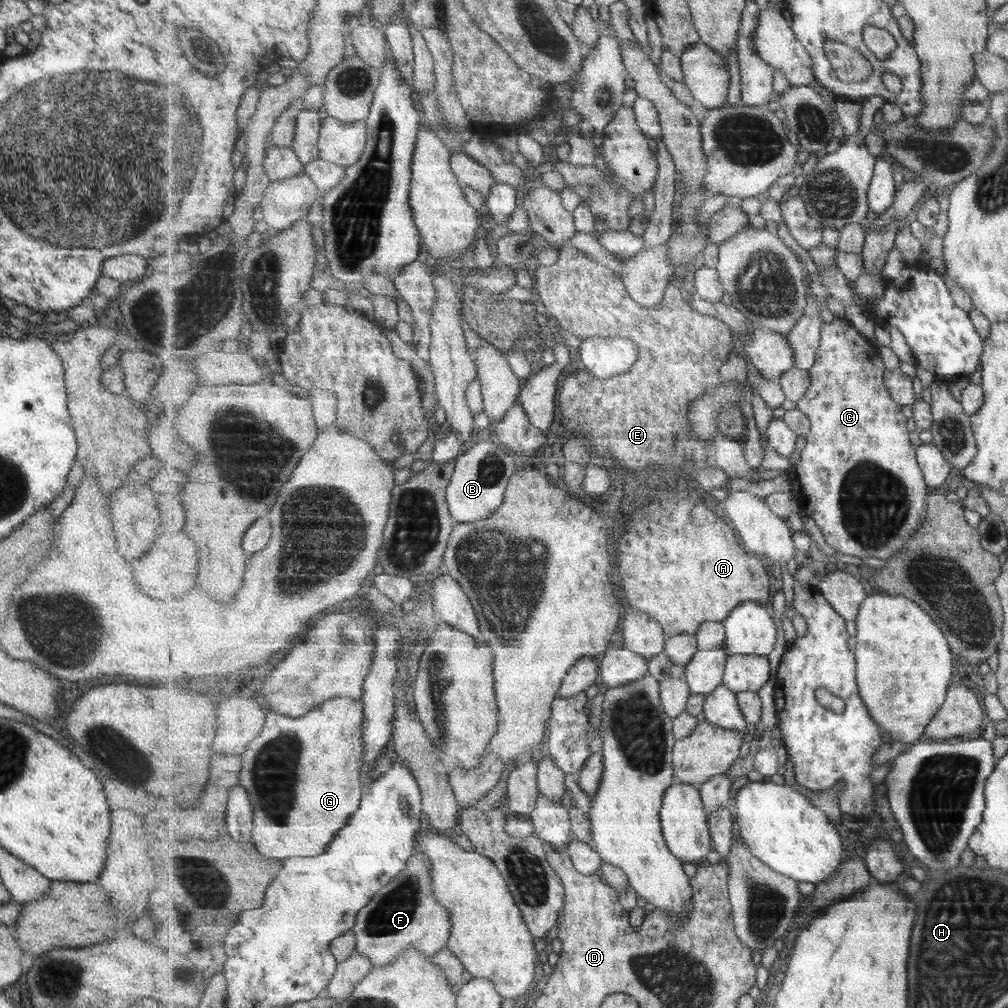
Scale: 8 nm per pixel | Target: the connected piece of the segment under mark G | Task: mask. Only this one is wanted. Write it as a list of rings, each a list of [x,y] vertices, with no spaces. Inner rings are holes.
[[[337,697],[326,700],[301,718],[267,710],[261,736],[251,742],[242,754],[243,768],[239,779],[239,785],[251,797],[254,810],[253,842],[261,854],[280,861],[298,856],[322,855],[338,832],[349,824],[354,812],[359,810],[366,790],[362,784],[366,751],[363,706],[363,700]]]

